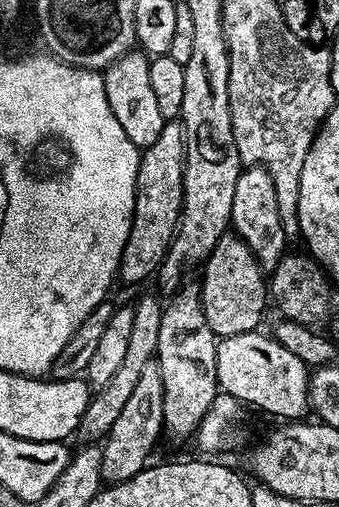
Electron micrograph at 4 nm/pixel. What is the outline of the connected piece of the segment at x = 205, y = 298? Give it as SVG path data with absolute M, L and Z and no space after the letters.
M228 233L213 245L209 257L202 264L201 301L205 309L205 321L217 337L254 332L263 319L263 310L269 307L269 283L264 268L259 266L249 245L239 235Z

